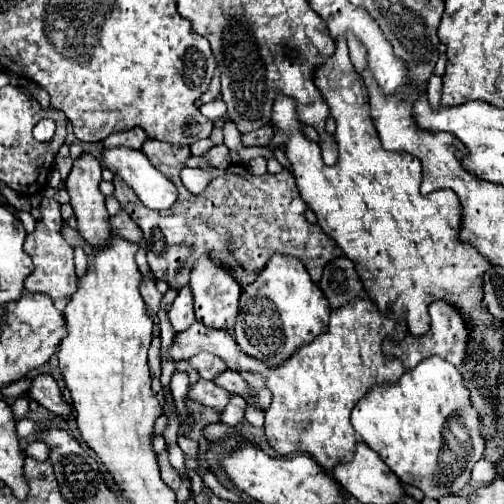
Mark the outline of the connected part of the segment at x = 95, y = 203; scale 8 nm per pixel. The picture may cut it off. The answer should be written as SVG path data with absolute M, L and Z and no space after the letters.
M84 152L74 160L74 168L66 178L66 190L70 194L70 204L78 220L78 230L90 246L96 246L96 242L104 242L104 238L108 236L108 212L104 206L104 194L98 188L100 180L102 180L102 164L96 156L88 152Z

